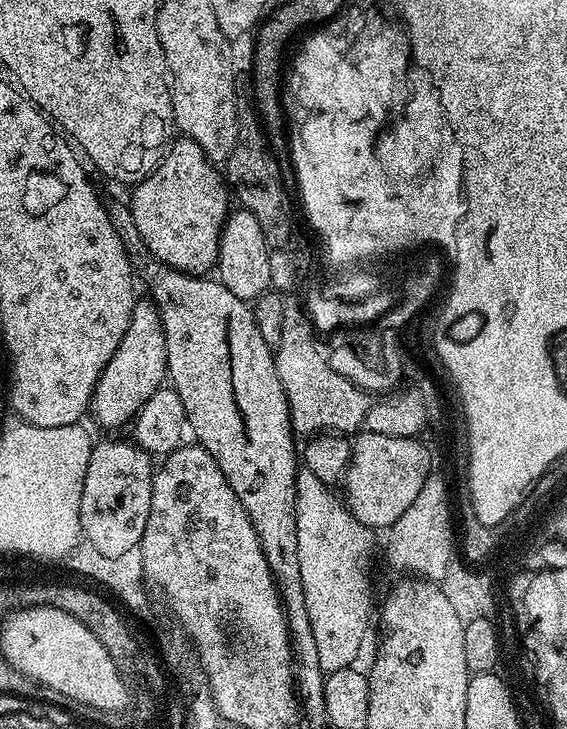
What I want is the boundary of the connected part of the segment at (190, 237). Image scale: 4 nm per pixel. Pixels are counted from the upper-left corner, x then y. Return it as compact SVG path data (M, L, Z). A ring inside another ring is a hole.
M179 138L180 140L173 139L170 147L167 149L166 155L161 160L160 165L146 177L145 180L140 181L131 189L132 200L130 199L130 207L132 209L132 217L134 218L134 226L138 226L138 234L142 238L142 242L148 247L148 253L156 260L161 260L168 268L176 268L179 272L191 272L193 274L204 274L215 265L216 255L220 249L220 235L224 229L224 221L230 215L230 207L228 208L228 196L230 200L230 188L226 183L225 177L222 175L215 163L209 160L207 154L202 150L202 146L198 146L198 142L189 140L187 138Z

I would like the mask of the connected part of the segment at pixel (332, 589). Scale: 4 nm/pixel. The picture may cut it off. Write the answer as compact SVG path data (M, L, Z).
M301 467L297 471L292 509L298 536L298 570L302 573L302 594L306 594L310 630L314 630L314 643L318 646L318 662L325 674L353 667L357 663L356 655L360 652L360 643L368 628L368 615L372 612L372 592L368 589L368 576L364 573L364 567L368 564L368 551L372 548L374 532L355 520L347 503L341 502L338 496L336 501L332 491L329 485L314 478L308 468Z

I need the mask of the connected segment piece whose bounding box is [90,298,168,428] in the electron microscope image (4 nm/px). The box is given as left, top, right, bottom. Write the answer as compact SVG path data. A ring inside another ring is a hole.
M137 299L132 305L130 326L122 334L122 342L114 350L110 362L100 371L92 391L90 416L104 428L120 428L135 417L151 396L165 383L168 375L166 334L162 330L160 311L151 299Z

